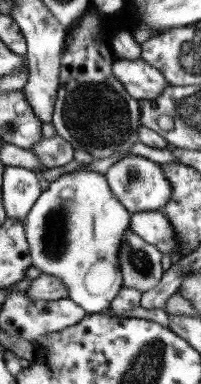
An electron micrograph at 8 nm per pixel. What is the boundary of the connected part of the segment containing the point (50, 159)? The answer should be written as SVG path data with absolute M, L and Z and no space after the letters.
M56 134L52 137L41 135L38 142L34 143L29 150L38 158L38 164L42 168L54 168L64 166L74 157L74 150L61 136Z

